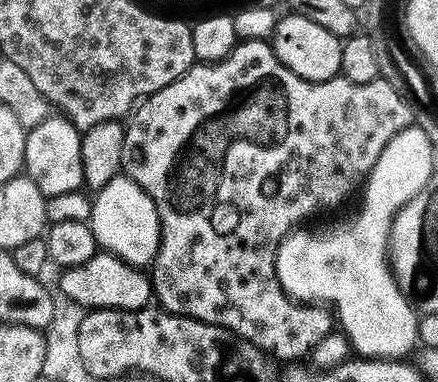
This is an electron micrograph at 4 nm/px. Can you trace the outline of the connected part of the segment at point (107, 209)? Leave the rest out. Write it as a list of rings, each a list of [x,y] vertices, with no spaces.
[[[119,175],[113,177],[103,189],[97,190],[92,200],[94,206],[88,224],[99,246],[130,265],[149,266],[158,254],[162,234],[156,203],[151,197],[133,179]]]

